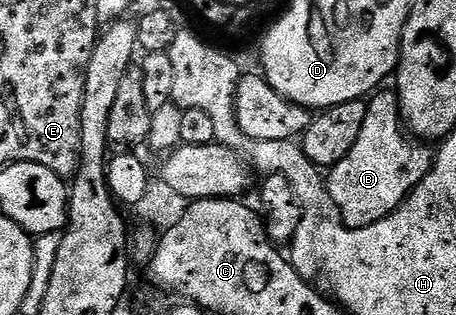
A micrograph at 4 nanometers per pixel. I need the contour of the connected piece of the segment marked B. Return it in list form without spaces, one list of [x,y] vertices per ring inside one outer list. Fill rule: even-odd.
[[[394,91],[379,92],[372,100],[366,101],[365,122],[361,122],[361,132],[357,134],[357,142],[353,142],[353,150],[341,158],[325,176],[329,198],[337,204],[341,218],[347,228],[364,228],[373,226],[373,222],[381,222],[393,210],[402,206],[412,190],[426,178],[431,169],[433,152],[426,143],[412,138],[405,131],[405,125],[399,114],[399,97]]]

